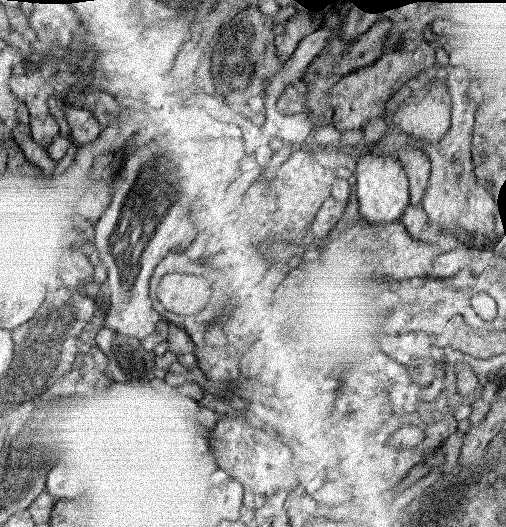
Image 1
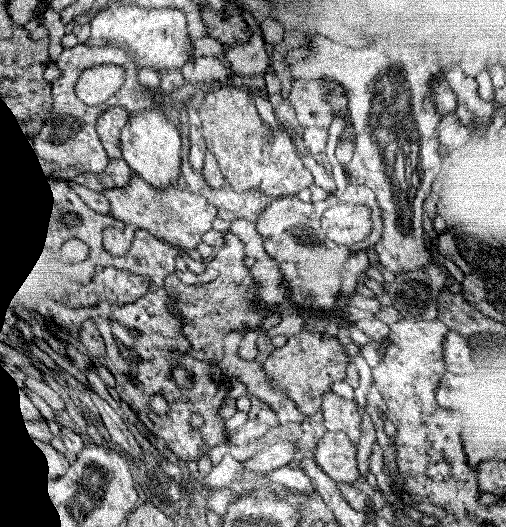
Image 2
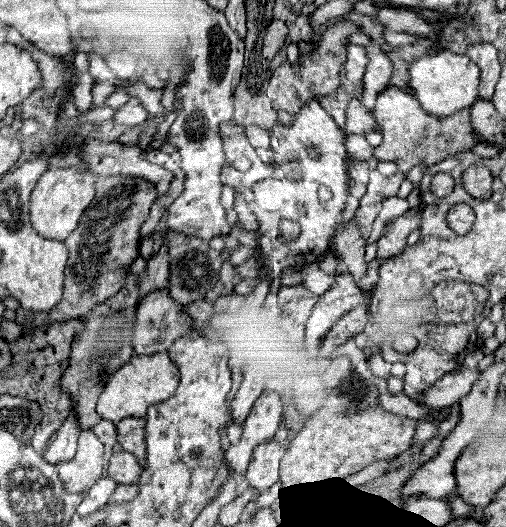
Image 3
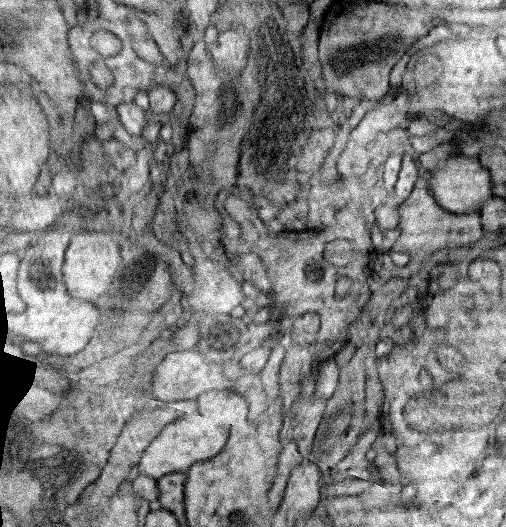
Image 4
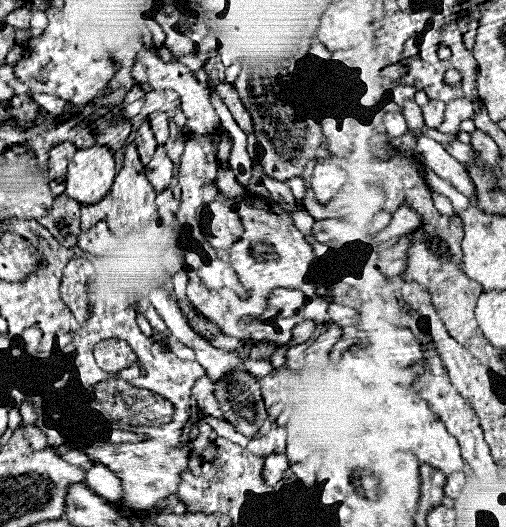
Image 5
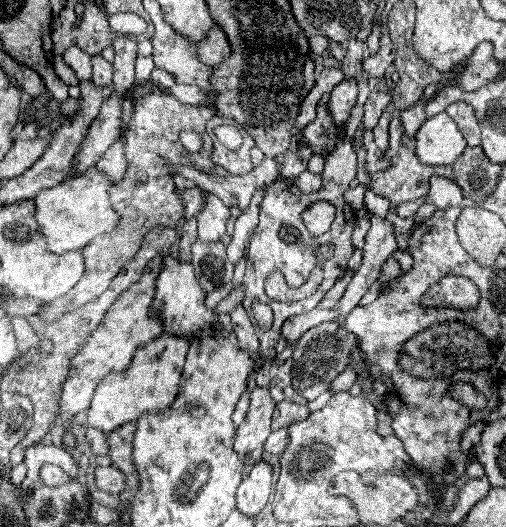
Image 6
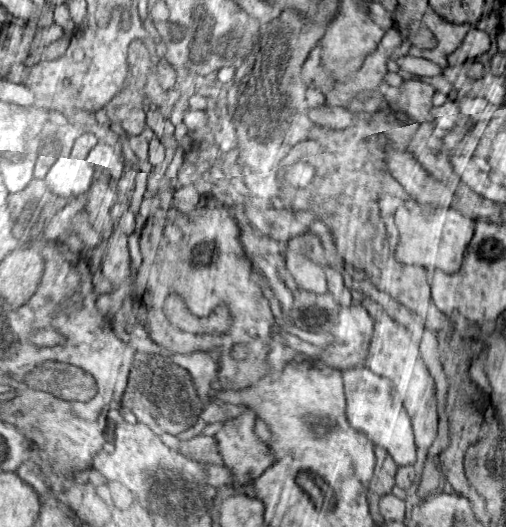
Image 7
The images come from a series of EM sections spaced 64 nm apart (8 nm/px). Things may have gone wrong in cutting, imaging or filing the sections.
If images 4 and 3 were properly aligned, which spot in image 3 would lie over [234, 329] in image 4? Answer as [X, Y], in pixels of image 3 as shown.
[209, 263]

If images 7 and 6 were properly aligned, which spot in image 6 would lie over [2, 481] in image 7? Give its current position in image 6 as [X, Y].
[503, 499]

